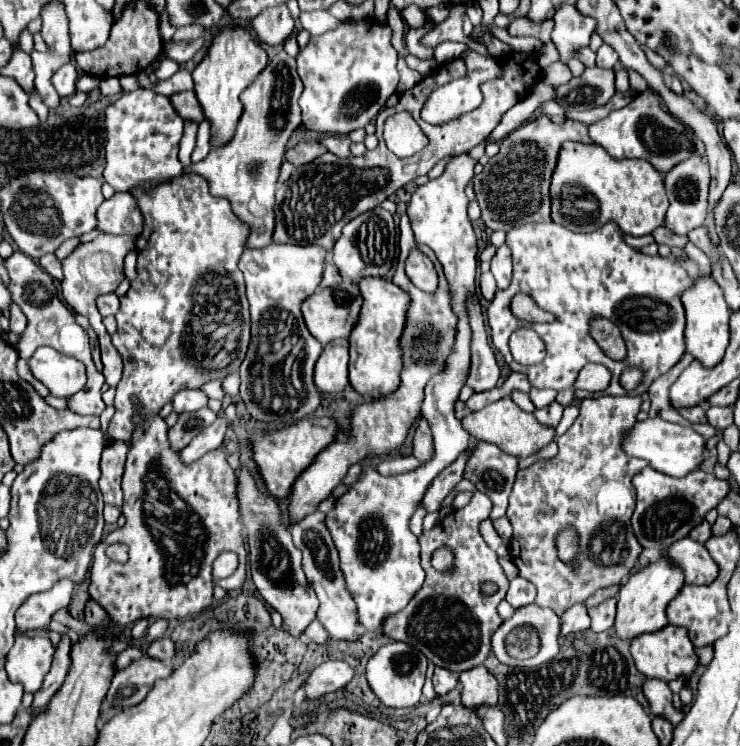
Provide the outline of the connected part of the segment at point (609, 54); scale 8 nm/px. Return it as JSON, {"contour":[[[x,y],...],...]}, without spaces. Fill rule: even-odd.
{"contour":[[[603,44],[597,50],[597,66],[599,68],[613,68],[617,62],[619,62],[619,56],[617,56],[617,52],[609,44]]]}

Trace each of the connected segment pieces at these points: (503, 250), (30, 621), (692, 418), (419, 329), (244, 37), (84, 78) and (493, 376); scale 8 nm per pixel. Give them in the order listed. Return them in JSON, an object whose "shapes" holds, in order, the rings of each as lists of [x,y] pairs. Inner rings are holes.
{"shapes":[[[[501,244],[491,260],[491,272],[497,280],[497,288],[507,288],[511,282],[511,250],[507,244]]],[[[61,580],[53,586],[53,590],[45,592],[45,594],[29,596],[23,602],[23,606],[19,608],[19,612],[15,614],[17,630],[25,634],[25,632],[31,632],[31,630],[45,628],[51,622],[51,616],[57,610],[69,606],[71,592],[73,592],[73,582]]],[[[695,406],[695,408],[679,408],[677,410],[685,420],[689,422],[707,422],[705,420],[705,406]]],[[[401,216],[399,230],[401,230],[401,234],[399,234],[401,256],[399,256],[399,266],[395,270],[393,282],[397,286],[401,286],[405,292],[411,292],[411,308],[407,314],[407,328],[405,328],[403,340],[401,340],[401,350],[403,350],[401,386],[397,388],[397,392],[385,396],[383,400],[377,400],[371,404],[361,404],[359,408],[355,408],[353,422],[351,422],[353,424],[351,438],[349,440],[335,440],[331,446],[327,446],[315,458],[315,464],[311,464],[303,472],[303,476],[297,478],[297,482],[293,484],[293,490],[291,490],[291,504],[289,504],[289,516],[293,518],[293,522],[301,520],[307,514],[313,514],[317,504],[321,500],[325,500],[335,486],[341,484],[341,480],[347,474],[351,464],[357,464],[357,462],[361,462],[373,454],[393,454],[401,448],[403,440],[409,434],[413,420],[421,414],[419,410],[421,410],[421,402],[423,402],[425,384],[429,382],[429,378],[433,374],[437,374],[443,368],[445,358],[449,356],[449,352],[453,348],[455,332],[457,332],[457,318],[451,310],[451,296],[449,296],[447,280],[443,276],[443,268],[441,268],[435,252],[431,252],[431,248],[415,242],[407,216]],[[413,248],[421,250],[425,256],[431,258],[431,262],[435,262],[435,270],[439,274],[439,286],[433,294],[419,290],[417,286],[413,286],[409,282],[409,278],[405,278],[405,260],[409,256],[409,250],[413,250]]],[[[227,28],[213,38],[213,44],[207,56],[193,70],[193,82],[195,82],[193,90],[201,104],[205,120],[211,124],[213,148],[223,146],[233,138],[235,126],[243,112],[239,94],[255,80],[255,76],[259,76],[259,72],[263,72],[265,66],[267,66],[265,50],[257,44],[257,40],[245,28]]],[[[81,74],[77,78],[77,92],[91,92],[99,88],[99,78],[97,76],[87,76],[87,74]]],[[[475,298],[473,304],[469,304],[469,324],[473,330],[473,342],[471,342],[471,370],[467,378],[467,386],[477,390],[491,390],[495,388],[499,380],[499,366],[495,362],[493,350],[487,342],[485,322],[481,316],[481,306]]]]}

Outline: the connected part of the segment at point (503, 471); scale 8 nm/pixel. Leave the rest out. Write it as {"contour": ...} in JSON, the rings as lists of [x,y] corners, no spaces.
{"contour":[[[471,440],[471,454],[465,464],[463,478],[473,482],[479,492],[487,494],[493,502],[491,518],[505,516],[507,498],[511,494],[515,474],[517,474],[517,458],[505,454],[495,444],[487,444],[483,440]]]}

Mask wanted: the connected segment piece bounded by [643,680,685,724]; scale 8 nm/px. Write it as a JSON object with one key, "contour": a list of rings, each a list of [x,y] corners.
{"contour":[[[645,682],[643,692],[651,704],[651,714],[653,716],[663,716],[671,720],[671,724],[679,724],[683,720],[683,710],[677,710],[671,702],[671,690],[665,682]]]}

